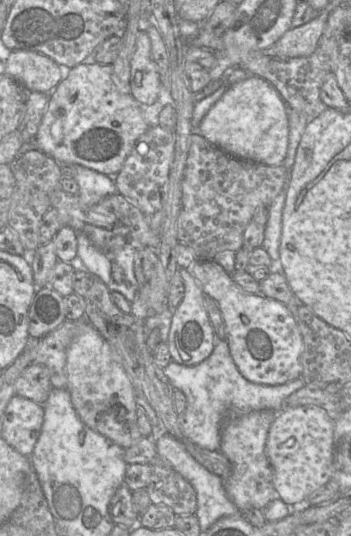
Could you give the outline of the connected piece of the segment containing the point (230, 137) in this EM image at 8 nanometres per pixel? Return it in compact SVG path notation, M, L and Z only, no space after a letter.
M250 74L227 87L194 132L232 157L268 166L280 165L288 148L287 105L269 81Z

